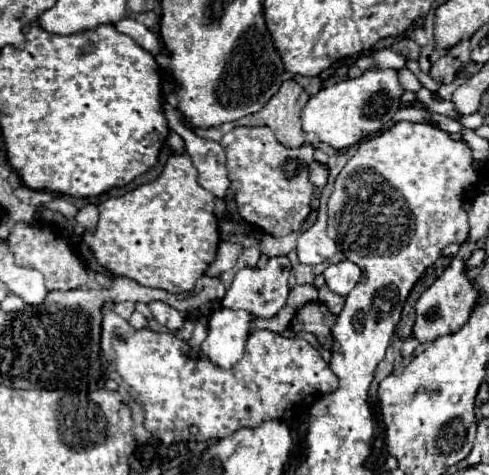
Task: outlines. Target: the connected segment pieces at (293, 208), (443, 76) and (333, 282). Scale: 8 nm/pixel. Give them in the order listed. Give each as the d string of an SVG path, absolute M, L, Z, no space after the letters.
M233 127L219 143L227 155L227 175L231 175L231 189L235 193L235 203L241 217L275 237L299 231L305 217L311 213L309 201L313 195L313 185L309 181L309 165L313 163L315 149L311 145L301 145L295 149L283 147L269 127Z
M443 55L443 57L439 57L439 59L433 63L429 75L431 75L437 83L451 83L451 81L455 79L455 75L457 75L459 69L461 69L461 61L459 61L459 59L455 59L453 55Z
M339 261L339 263L329 265L323 271L323 277L325 277L327 287L333 293L337 293L341 297L347 297L347 293L359 283L361 269L355 263L351 263L351 261Z

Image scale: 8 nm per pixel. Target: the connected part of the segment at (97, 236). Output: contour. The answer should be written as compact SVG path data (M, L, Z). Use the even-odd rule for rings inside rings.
M187 153L169 155L161 175L121 197L109 197L99 205L99 223L95 231L85 231L83 241L89 245L97 263L115 277L129 277L145 287L183 293L195 287L195 281L207 271L219 247L219 227L213 215L215 197L197 183L195 165Z

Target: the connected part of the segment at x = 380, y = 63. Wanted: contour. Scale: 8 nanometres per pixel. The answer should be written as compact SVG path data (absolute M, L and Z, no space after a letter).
M379 49L379 51L371 51L365 57L359 57L355 61L357 67L361 67L362 71L369 71L371 67L379 67L379 69L401 69L405 67L405 57L393 53L391 49Z

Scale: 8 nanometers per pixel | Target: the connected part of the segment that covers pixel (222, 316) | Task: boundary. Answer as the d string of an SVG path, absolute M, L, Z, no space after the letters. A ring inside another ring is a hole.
M217 309L211 315L209 335L201 343L201 353L223 369L233 367L243 357L253 319L255 315L249 311Z

